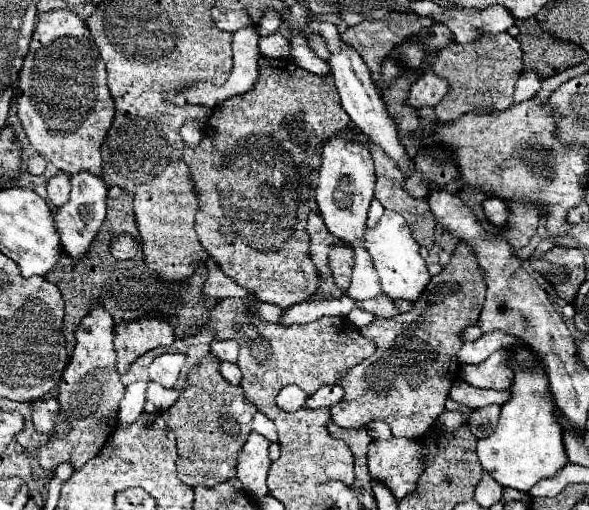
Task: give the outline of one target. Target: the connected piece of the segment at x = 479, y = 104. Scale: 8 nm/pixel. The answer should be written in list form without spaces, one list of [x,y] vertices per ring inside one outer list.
[[[508,33],[482,35],[476,43],[460,45],[452,43],[438,53],[431,70],[438,76],[448,79],[450,91],[436,105],[436,115],[440,121],[454,121],[470,111],[504,111],[510,107],[516,81],[522,73],[522,51],[514,37]]]

